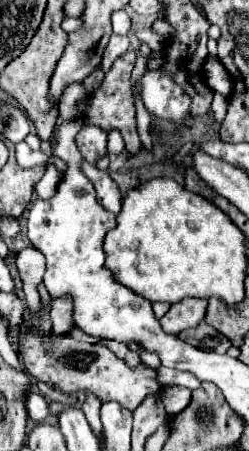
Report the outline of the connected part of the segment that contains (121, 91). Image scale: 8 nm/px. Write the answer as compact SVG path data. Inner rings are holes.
M127 51L125 55L121 55L113 63L113 67L105 75L103 87L97 93L93 93L93 97L89 97L91 107L87 111L87 123L89 125L97 125L103 131L119 129L123 139L125 139L125 147L129 153L135 153L141 147L141 141L137 135L137 125L135 125L135 97L133 97L133 87L131 87L131 71L135 67L135 59L137 59L135 51Z

